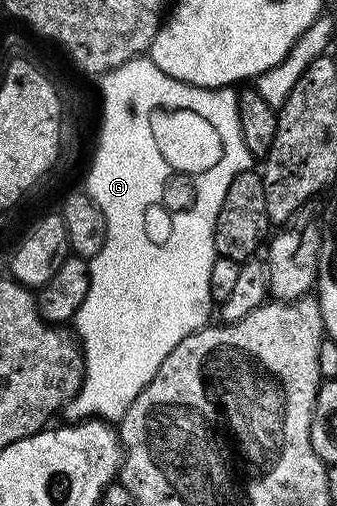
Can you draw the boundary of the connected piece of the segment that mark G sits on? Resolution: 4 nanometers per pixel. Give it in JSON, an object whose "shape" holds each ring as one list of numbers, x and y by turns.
{"shape":[[149,58,146,62,134,62,125,66,106,78,106,126,102,138,101,154,98,154,98,163,94,168,93,177,87,181,93,187,90,199,104,212,106,221,106,239,104,248,96,252,94,258,89,259,90,283,88,296,84,296,84,304,76,312,72,320,72,330,76,335,81,348,82,357,86,360,86,378,82,382,78,395,69,399,64,406,64,414,70,420,89,420,100,418,111,424,117,423,128,412,132,400,140,396,140,392,156,376,160,364,188,335,203,329,211,321,210,309,212,303,208,292,208,275,212,273,212,264,216,257,214,253,214,229,216,216,220,212,220,204,224,204,224,196,228,196,228,184,242,171,251,169,252,159,248,148,244,144,244,136,240,132,240,112,238,111,238,94,230,88,211,88,208,86,193,86,187,82,176,80,160,68]]}

